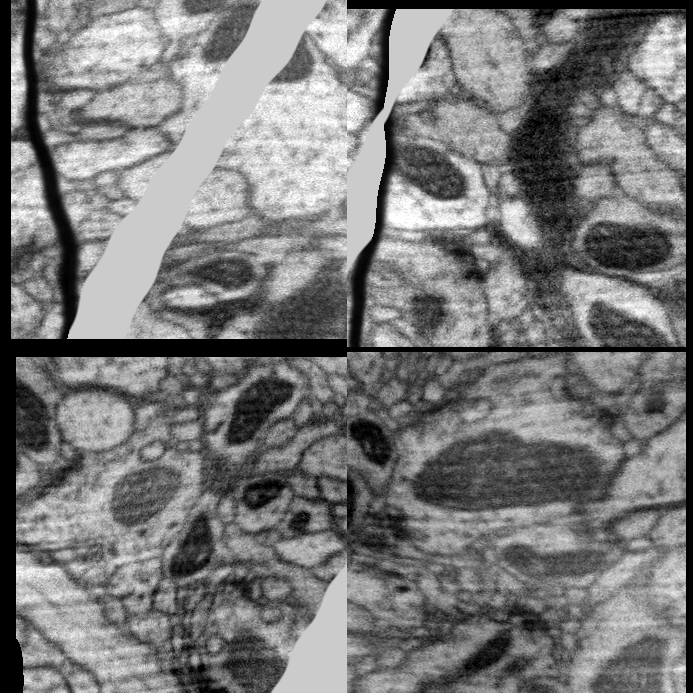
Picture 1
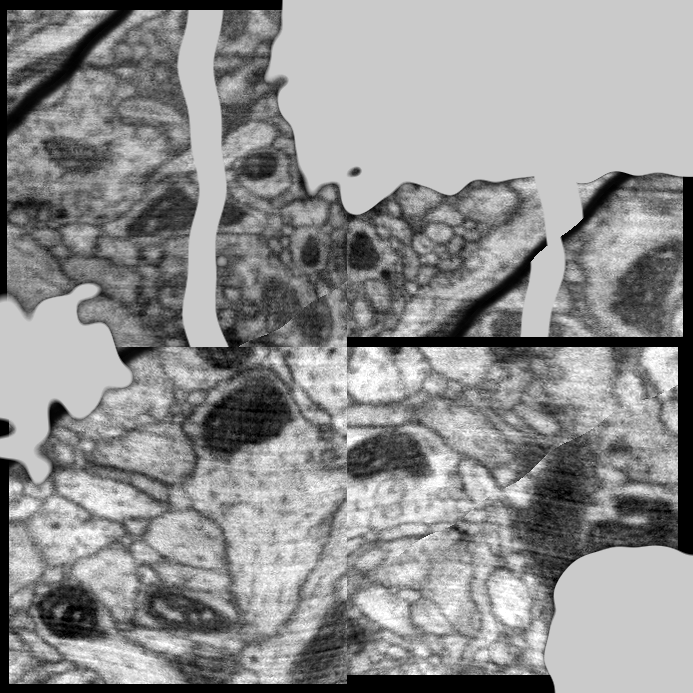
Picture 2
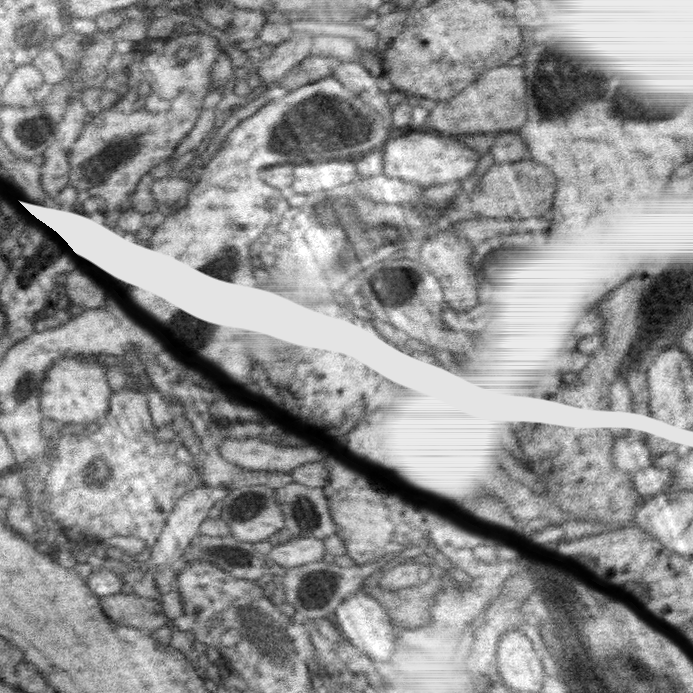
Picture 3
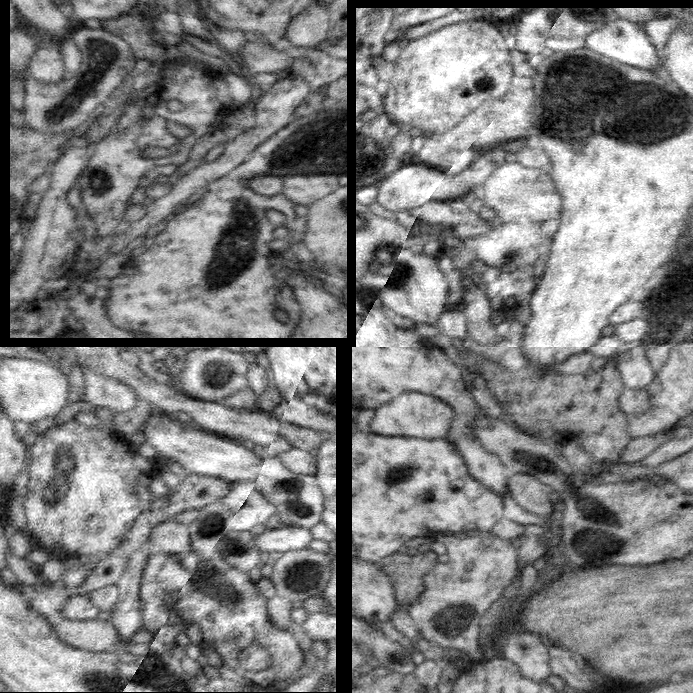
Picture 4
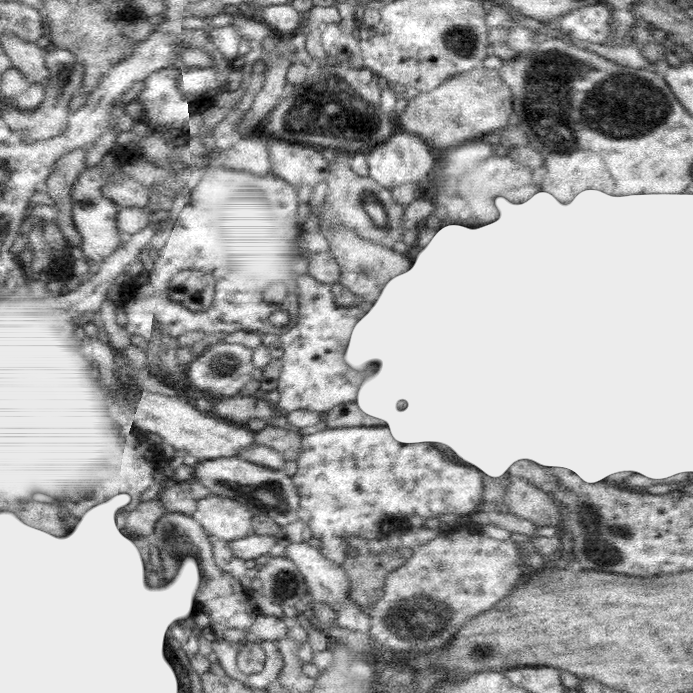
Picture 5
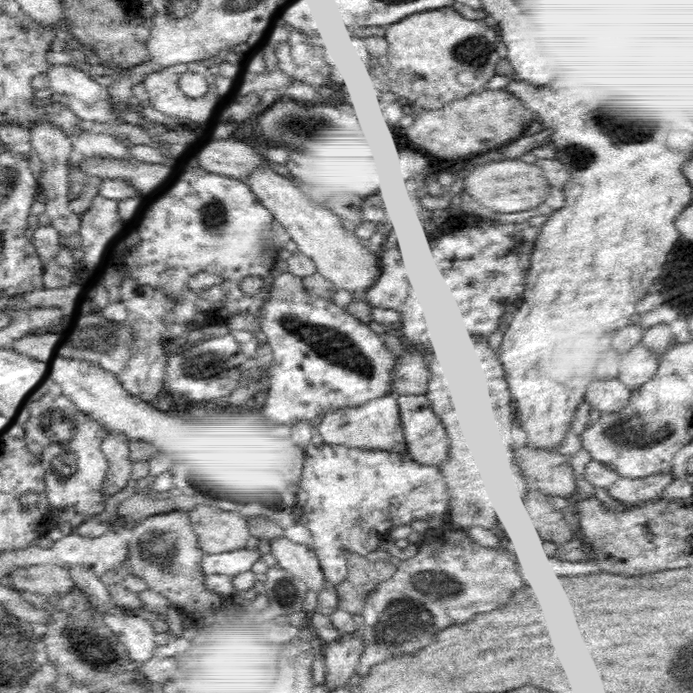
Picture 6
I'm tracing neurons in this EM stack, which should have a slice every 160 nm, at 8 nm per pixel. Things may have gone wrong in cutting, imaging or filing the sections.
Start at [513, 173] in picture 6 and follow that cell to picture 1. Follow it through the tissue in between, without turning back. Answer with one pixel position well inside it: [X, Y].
[210, 199]

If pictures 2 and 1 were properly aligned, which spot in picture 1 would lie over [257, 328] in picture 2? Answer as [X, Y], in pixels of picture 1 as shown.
[218, 659]

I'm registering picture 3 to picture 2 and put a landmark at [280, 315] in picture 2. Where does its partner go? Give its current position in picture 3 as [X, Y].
[274, 650]

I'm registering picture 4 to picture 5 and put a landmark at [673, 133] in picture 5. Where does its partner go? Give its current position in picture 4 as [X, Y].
[685, 145]

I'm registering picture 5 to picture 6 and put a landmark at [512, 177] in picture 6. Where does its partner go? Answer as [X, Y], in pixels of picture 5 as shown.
[499, 174]

